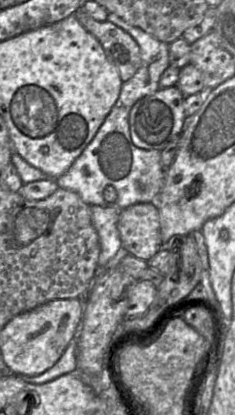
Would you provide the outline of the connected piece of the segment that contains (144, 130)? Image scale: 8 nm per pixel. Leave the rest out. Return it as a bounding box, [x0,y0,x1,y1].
[129,86,186,151]

